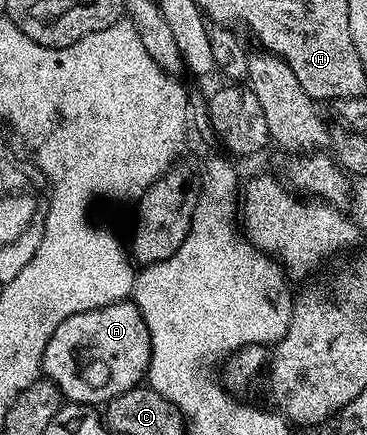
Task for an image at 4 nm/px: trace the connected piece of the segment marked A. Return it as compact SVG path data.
M127 301L104 305L100 309L88 309L60 321L44 349L40 371L51 383L58 386L63 400L70 403L105 405L109 399L120 397L120 393L128 393L128 389L139 386L145 380L149 364L150 338L144 325L144 317L133 301Z

